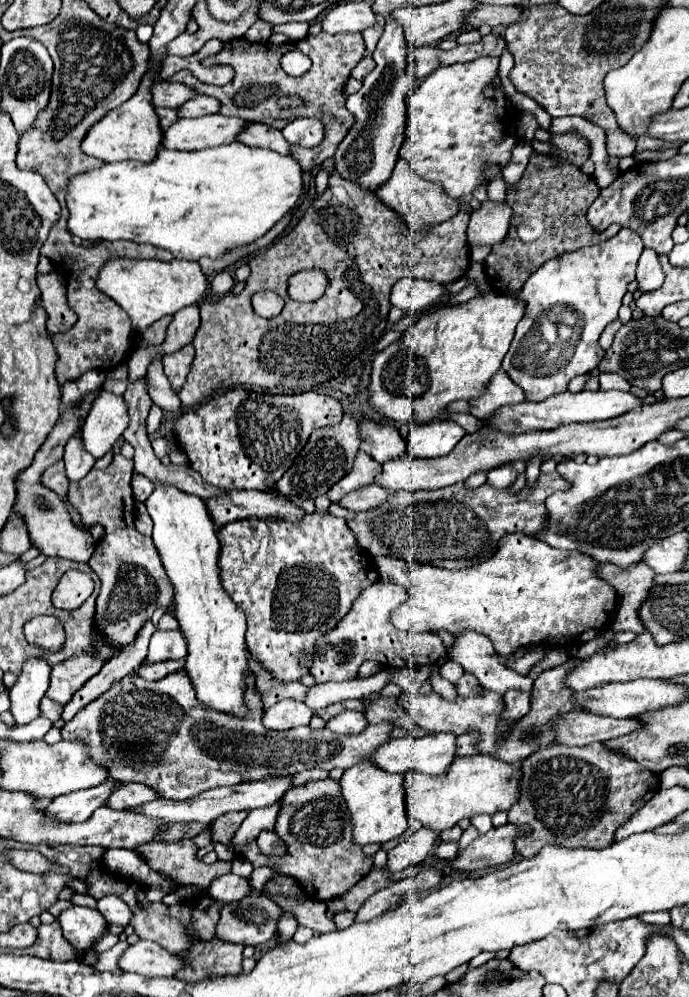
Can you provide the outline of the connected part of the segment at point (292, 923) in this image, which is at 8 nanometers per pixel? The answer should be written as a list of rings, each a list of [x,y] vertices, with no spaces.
[[[281,908],[281,918],[279,918],[279,922],[277,922],[277,942],[279,942],[279,944],[289,942],[289,940],[293,938],[293,934],[295,934],[297,928],[299,928],[297,918],[295,918],[289,910],[283,910],[283,908]]]

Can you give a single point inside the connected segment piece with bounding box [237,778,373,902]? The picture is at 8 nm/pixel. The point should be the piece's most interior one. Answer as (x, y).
(313, 821)

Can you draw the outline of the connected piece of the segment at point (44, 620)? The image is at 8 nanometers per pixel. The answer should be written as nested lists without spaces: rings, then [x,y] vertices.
[[[37,616],[25,624],[23,632],[33,646],[45,648],[47,652],[59,650],[65,642],[65,630],[55,616]]]

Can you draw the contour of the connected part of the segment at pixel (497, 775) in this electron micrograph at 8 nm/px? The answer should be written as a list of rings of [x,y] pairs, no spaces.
[[[475,754],[457,758],[449,772],[439,776],[427,776],[421,772],[405,774],[407,806],[415,820],[427,828],[445,830],[453,828],[463,818],[473,818],[477,814],[507,812],[519,800],[521,790],[521,766],[507,764],[487,754]]]

